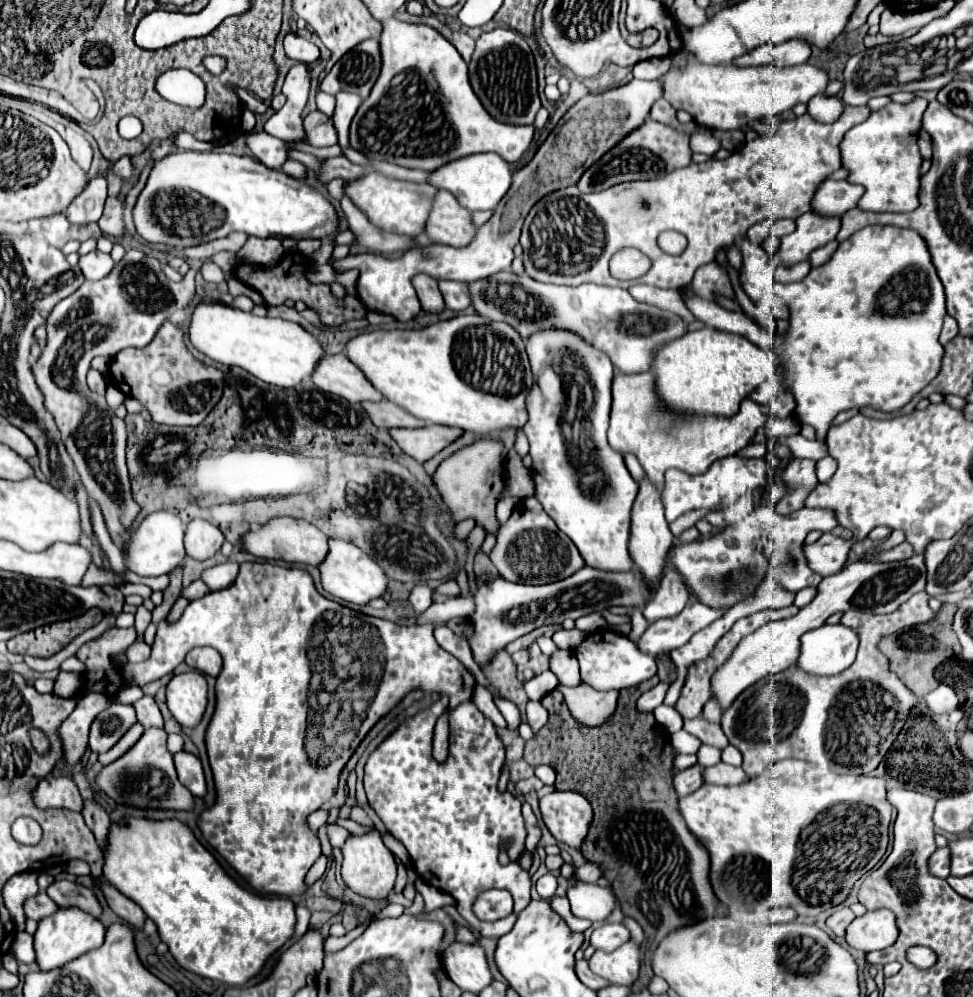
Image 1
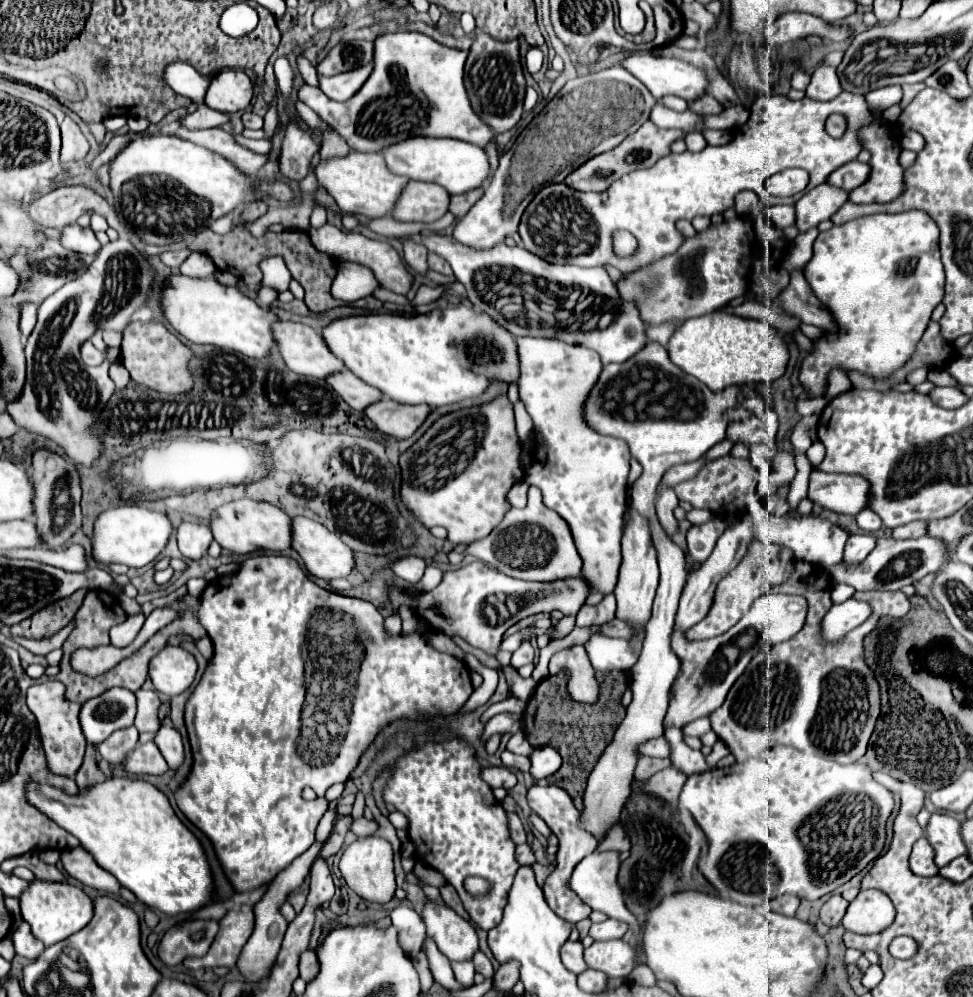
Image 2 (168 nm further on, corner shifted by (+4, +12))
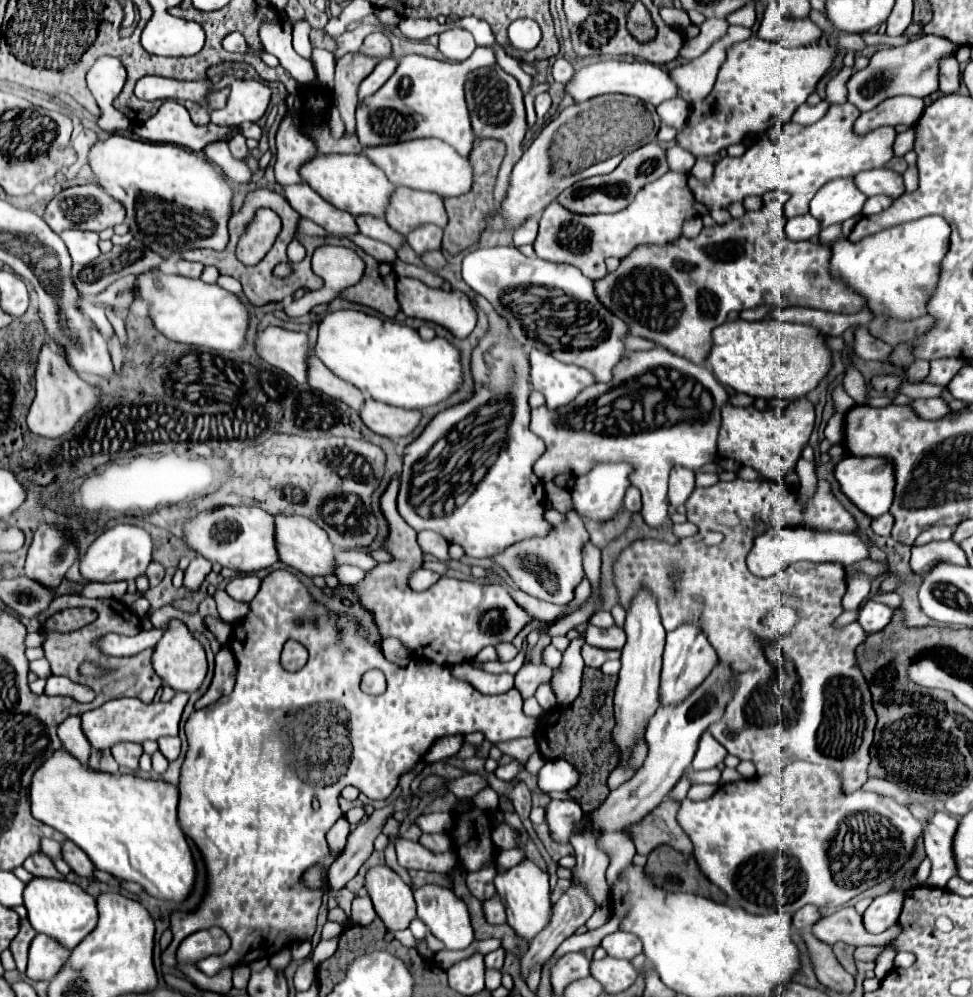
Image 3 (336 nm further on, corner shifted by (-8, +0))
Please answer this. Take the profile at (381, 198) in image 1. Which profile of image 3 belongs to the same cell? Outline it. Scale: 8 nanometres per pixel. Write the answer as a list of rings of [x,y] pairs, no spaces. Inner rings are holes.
[[[320,154],[300,166],[300,178],[308,186],[312,186],[324,200],[340,210],[350,212],[352,216],[384,216],[388,196],[394,188],[386,174],[378,166],[374,166],[364,154]]]

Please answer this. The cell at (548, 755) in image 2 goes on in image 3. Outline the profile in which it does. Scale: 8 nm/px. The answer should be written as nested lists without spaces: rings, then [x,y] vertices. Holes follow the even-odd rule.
[[[548,760],[538,772],[538,786],[542,792],[568,792],[580,780],[578,770],[568,760]]]

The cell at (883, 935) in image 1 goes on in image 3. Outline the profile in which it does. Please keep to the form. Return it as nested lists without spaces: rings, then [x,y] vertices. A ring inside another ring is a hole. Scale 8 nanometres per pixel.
[[[898,890],[874,898],[874,902],[864,912],[864,926],[868,928],[868,932],[880,934],[892,924],[896,924],[902,910],[902,900],[904,900],[904,894]]]

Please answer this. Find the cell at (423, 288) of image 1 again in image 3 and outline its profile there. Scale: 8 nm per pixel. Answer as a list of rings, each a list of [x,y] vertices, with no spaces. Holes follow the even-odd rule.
[[[422,224],[414,232],[408,234],[408,244],[416,254],[422,254],[432,248],[440,248],[442,244],[442,234],[444,230],[436,224]]]

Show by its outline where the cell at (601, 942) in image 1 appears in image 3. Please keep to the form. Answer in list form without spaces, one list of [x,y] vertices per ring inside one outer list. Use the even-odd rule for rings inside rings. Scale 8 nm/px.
[[[620,930],[608,934],[608,936],[602,940],[600,946],[602,946],[602,948],[608,952],[608,956],[612,956],[612,958],[632,960],[634,956],[642,954],[642,944],[640,944],[640,940],[638,940],[636,936],[632,936],[632,934],[620,932]]]

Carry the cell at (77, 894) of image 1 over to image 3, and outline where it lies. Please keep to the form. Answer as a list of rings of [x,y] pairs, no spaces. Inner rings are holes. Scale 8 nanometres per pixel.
[[[34,852],[32,856],[26,858],[24,868],[32,874],[32,876],[44,876],[44,878],[64,878],[52,864],[52,860],[44,854],[44,852]]]

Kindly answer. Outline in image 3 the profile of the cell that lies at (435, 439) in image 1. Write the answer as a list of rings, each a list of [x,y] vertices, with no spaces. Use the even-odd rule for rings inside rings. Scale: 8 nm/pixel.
[[[366,398],[362,408],[360,408],[360,420],[376,434],[382,434],[390,440],[400,438],[410,434],[418,422],[420,422],[420,412],[418,410],[404,410],[396,408],[372,398]]]

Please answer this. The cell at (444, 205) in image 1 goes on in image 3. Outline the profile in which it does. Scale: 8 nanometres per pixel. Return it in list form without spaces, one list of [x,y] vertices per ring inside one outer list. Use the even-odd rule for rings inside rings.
[[[396,188],[390,194],[386,208],[386,222],[400,234],[412,232],[418,224],[438,224],[446,226],[448,218],[444,212],[444,202],[440,196],[432,192],[412,190],[412,188]]]

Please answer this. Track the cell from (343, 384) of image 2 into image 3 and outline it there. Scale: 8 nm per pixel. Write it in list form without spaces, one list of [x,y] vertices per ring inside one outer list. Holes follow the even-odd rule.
[[[308,356],[306,358],[306,366],[308,366],[308,384],[336,400],[342,400],[344,404],[348,404],[354,410],[360,410],[360,404],[364,402],[364,394],[358,392],[358,388],[354,388],[352,384],[332,376],[332,372],[328,372],[328,368],[324,368],[324,364],[320,364],[320,360],[316,356]]]

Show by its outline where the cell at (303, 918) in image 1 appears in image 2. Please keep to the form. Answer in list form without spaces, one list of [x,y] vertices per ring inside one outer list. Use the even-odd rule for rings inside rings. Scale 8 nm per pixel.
[[[266,894],[254,906],[254,914],[256,928],[238,960],[238,968],[246,980],[260,980],[260,976],[268,972],[288,928],[288,920],[278,912],[276,894]]]

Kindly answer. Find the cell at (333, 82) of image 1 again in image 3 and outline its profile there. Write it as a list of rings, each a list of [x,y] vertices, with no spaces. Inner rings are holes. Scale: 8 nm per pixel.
[[[350,52],[336,60],[336,78],[334,78],[336,108],[348,132],[355,131],[358,86],[374,70],[376,64],[378,64],[378,58],[372,58],[360,52]]]

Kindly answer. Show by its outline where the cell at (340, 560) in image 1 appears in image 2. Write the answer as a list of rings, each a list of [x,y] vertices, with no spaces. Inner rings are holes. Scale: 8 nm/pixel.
[[[296,516],[292,518],[292,548],[302,556],[308,572],[316,578],[322,580],[334,580],[334,578],[346,578],[356,564],[354,552],[342,542],[342,538],[334,532],[330,532],[326,526],[322,526],[320,522],[308,520],[304,516]]]

